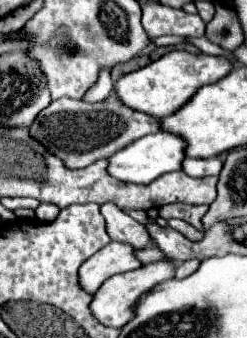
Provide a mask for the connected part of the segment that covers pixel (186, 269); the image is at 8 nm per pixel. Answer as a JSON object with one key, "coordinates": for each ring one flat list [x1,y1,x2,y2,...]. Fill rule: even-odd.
{"coordinates":[[192,259,187,262,179,264,175,271,176,278,182,279,191,275,193,272,197,270,199,265,200,261,197,259]]}

